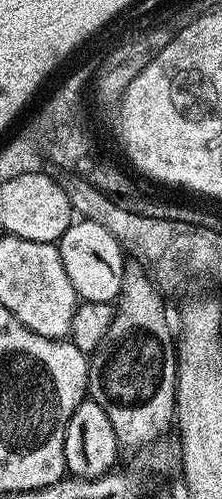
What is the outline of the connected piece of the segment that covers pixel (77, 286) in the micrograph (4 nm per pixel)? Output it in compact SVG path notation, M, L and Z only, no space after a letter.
M86 220L72 221L71 227L60 236L57 243L61 252L61 264L65 264L65 272L73 284L76 295L85 302L109 302L114 303L119 297L119 289L123 287L123 267L124 247L118 238L114 238L101 224L88 222Z

